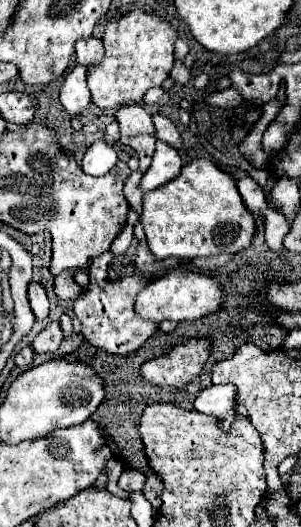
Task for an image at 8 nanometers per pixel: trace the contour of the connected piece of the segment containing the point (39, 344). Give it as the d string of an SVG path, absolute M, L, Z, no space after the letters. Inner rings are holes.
M52 322L48 324L46 330L42 330L34 340L32 340L32 350L34 354L52 354L58 350L60 342L62 342L62 328L58 322Z

